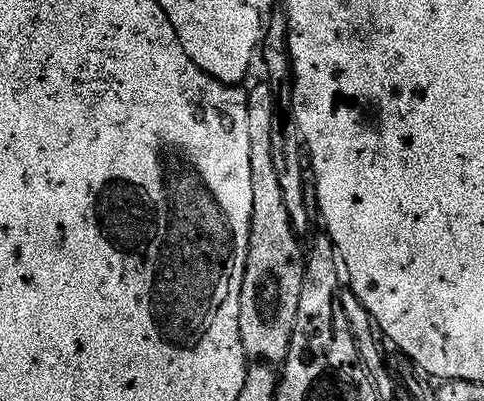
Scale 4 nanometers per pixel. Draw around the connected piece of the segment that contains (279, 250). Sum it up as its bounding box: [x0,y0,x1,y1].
[240,85,306,364]

